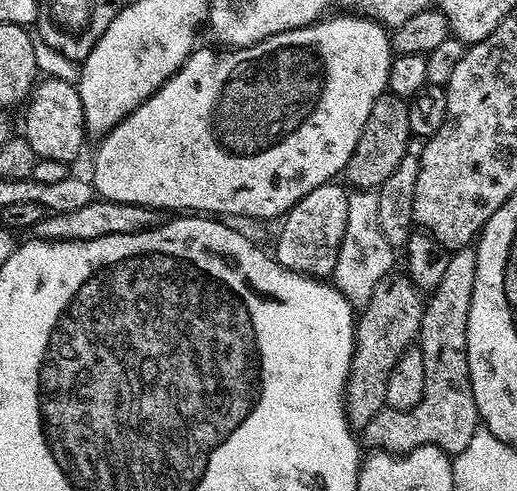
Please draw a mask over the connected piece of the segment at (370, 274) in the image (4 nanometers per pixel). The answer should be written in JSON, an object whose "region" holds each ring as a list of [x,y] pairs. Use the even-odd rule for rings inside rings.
{"region":[[[352,190],[348,199],[347,230],[340,244],[339,257],[332,280],[354,308],[362,309],[371,299],[371,294],[382,279],[394,268],[396,250],[383,236],[379,226],[379,203],[372,190]]]}

